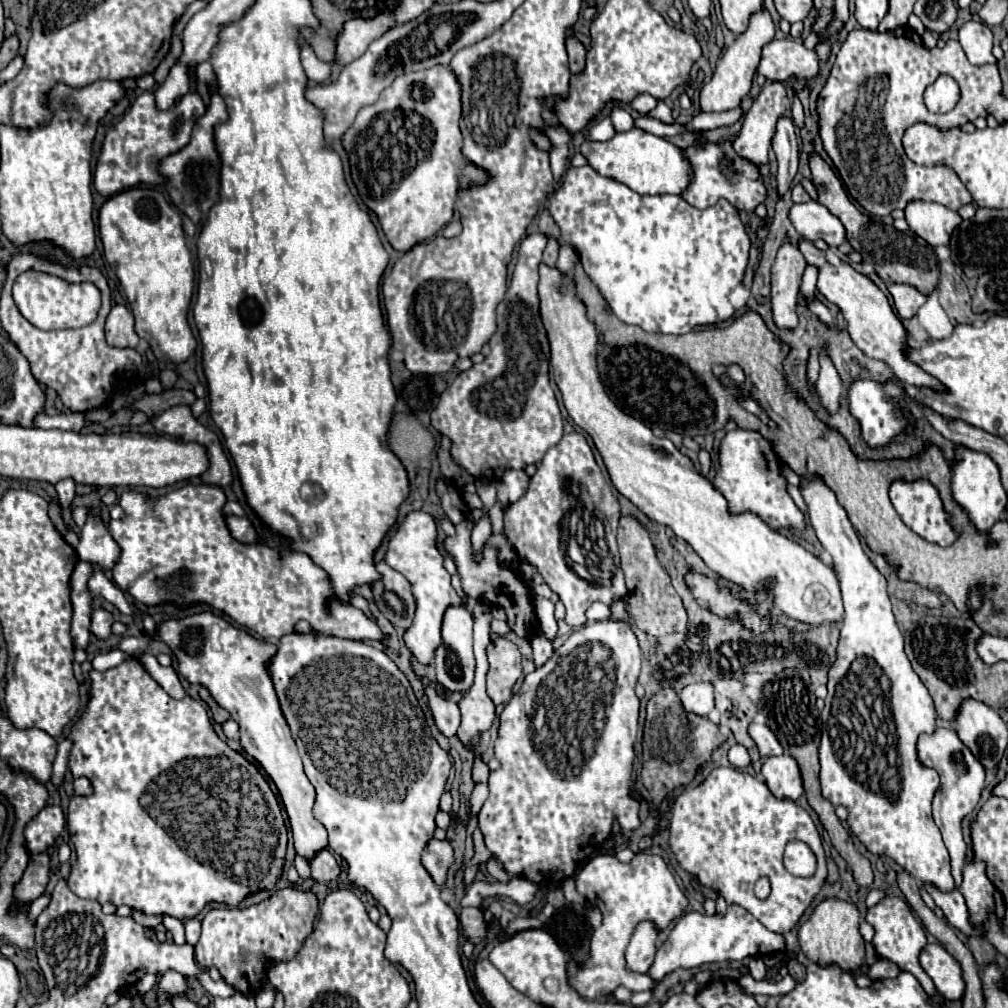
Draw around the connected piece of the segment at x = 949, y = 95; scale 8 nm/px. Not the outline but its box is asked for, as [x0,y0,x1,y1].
[925,75,960,113]

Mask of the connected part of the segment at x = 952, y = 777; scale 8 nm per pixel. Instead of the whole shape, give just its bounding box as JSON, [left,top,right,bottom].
[917,728,985,886]

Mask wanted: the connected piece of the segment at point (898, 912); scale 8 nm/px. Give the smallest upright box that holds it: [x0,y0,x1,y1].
[865,896,943,1004]

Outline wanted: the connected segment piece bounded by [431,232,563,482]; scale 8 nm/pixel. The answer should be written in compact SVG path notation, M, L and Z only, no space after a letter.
M543 234L525 236L519 244L519 260L513 270L511 286L505 292L503 302L497 308L497 332L491 336L491 354L469 370L461 372L453 384L441 394L437 408L431 412L431 426L453 442L451 454L459 466L463 466L475 478L495 482L505 468L525 468L527 464L539 464L549 448L553 448L563 436L563 416L555 392L549 384L549 340L539 314L537 268L545 250L547 238Z

